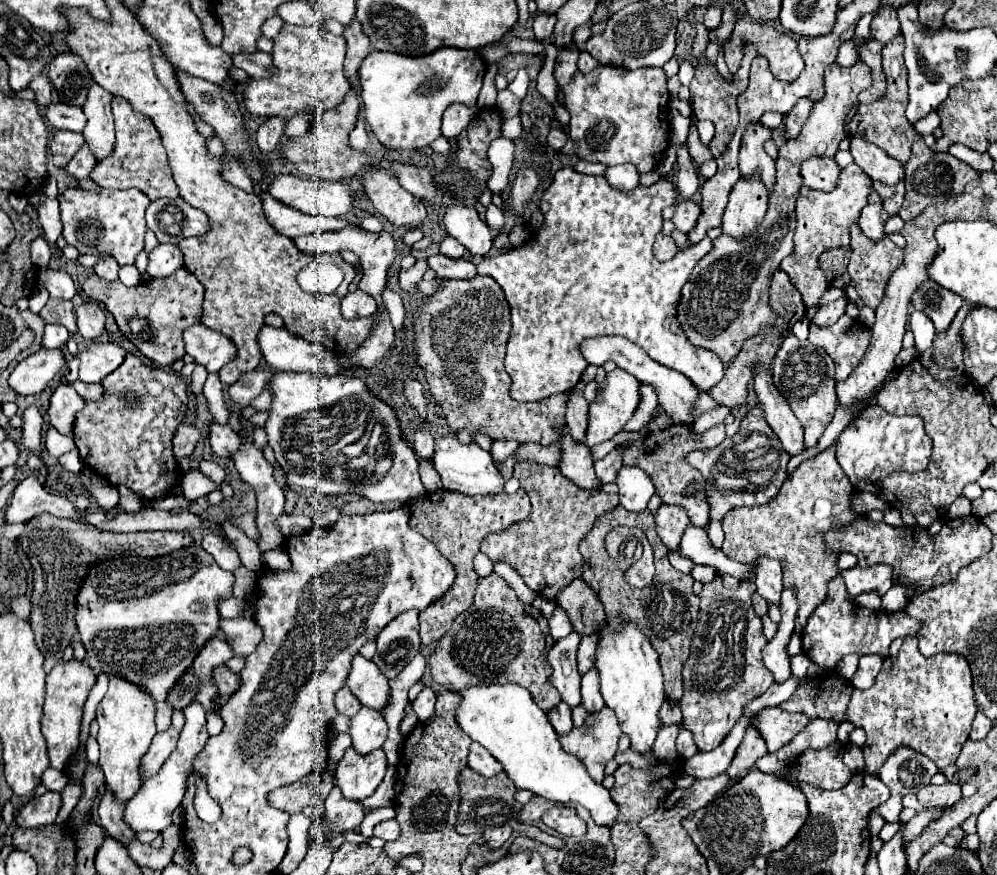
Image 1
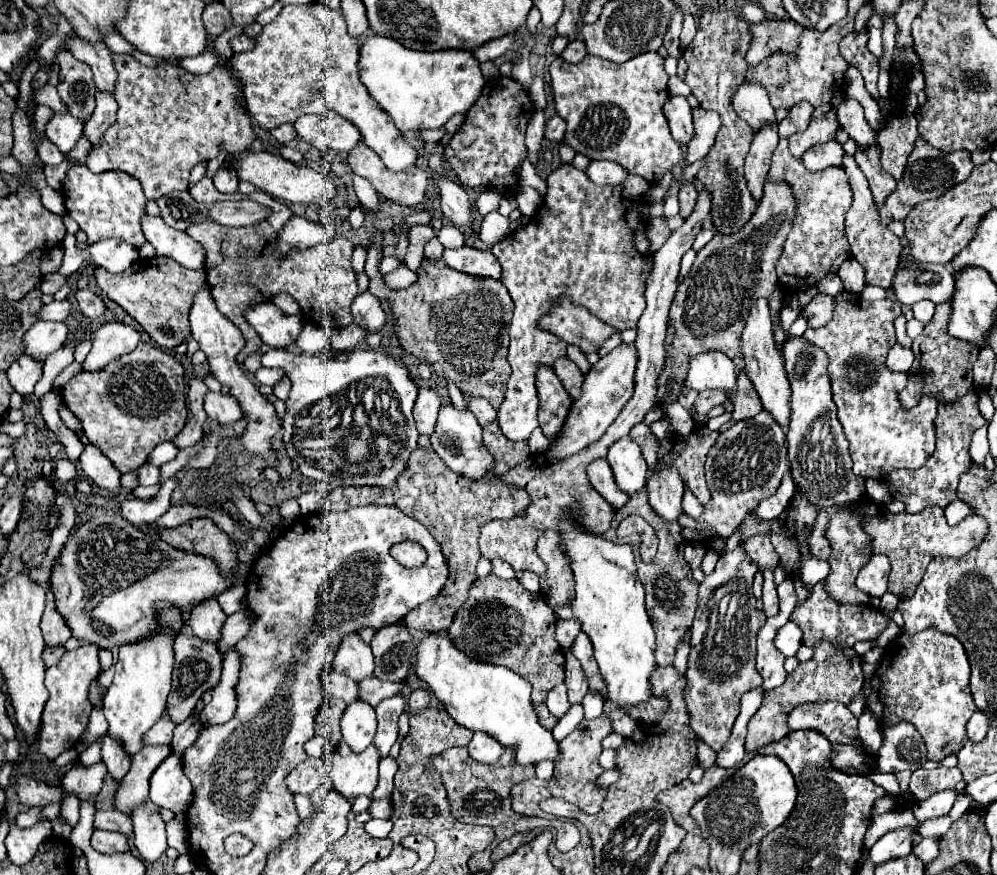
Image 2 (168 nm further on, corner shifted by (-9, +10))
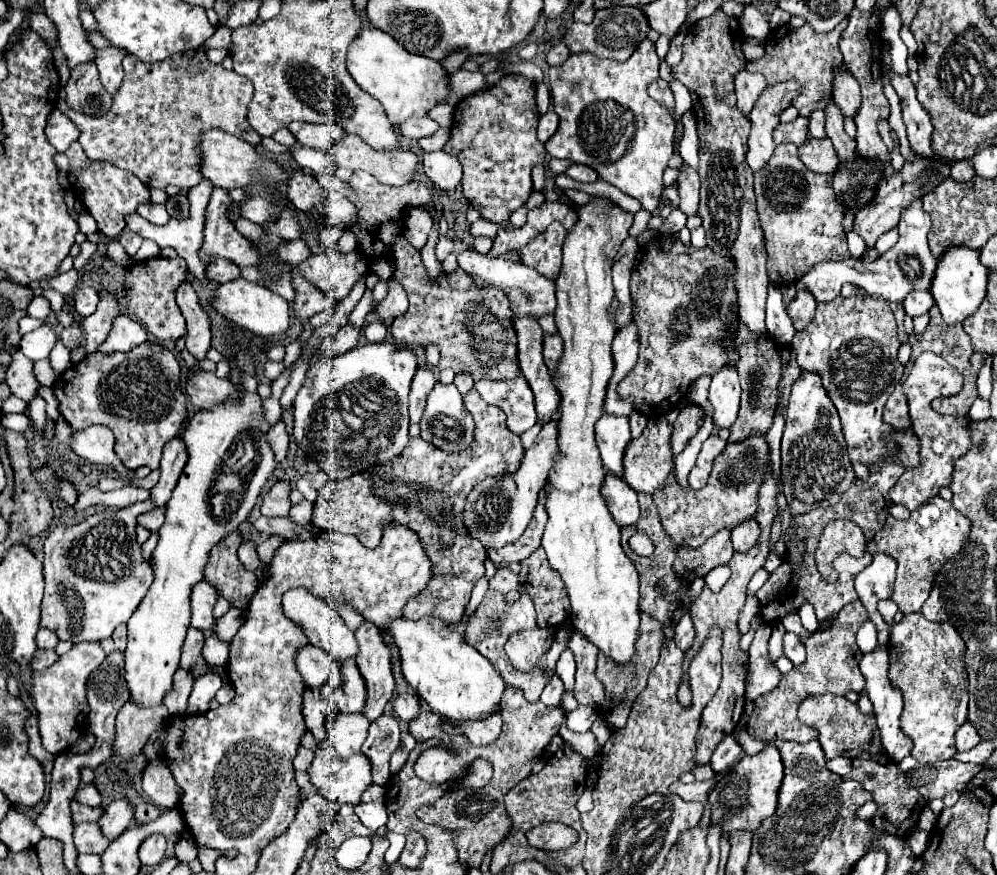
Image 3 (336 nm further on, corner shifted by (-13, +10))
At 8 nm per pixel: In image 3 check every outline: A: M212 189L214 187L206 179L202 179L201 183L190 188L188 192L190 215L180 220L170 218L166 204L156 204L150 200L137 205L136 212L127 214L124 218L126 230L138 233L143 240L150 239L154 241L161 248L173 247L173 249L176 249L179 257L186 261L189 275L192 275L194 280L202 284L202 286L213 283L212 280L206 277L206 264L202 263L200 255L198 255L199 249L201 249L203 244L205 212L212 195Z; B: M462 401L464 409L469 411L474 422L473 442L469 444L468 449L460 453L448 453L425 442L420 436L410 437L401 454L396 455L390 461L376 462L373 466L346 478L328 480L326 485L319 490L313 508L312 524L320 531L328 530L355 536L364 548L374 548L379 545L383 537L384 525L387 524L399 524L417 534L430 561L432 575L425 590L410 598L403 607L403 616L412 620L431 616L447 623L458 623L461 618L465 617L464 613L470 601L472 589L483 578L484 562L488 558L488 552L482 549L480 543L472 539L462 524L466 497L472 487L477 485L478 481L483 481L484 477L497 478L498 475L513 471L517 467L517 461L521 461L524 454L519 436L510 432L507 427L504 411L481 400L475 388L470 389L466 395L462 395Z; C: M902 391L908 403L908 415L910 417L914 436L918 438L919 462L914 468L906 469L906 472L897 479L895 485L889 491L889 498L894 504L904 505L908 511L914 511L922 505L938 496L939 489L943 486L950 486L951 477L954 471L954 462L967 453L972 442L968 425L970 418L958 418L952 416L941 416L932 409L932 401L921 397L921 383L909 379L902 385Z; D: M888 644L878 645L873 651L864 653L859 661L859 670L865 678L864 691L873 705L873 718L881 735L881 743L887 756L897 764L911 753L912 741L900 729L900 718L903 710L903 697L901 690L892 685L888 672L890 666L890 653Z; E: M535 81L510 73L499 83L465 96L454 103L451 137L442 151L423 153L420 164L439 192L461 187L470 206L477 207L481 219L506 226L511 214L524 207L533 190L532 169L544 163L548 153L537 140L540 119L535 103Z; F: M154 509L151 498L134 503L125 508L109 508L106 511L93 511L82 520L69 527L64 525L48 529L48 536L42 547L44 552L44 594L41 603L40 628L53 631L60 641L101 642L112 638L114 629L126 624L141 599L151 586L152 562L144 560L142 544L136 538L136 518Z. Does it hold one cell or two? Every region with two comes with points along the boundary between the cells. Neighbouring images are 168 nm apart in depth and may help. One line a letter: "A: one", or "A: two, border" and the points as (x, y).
A: two, border (135, 212), (146, 220), (158, 225), (165, 224), (170, 218)
B: one
C: one
D: one
E: two, border (442, 150), (452, 154), (461, 165), (459, 186)
F: one

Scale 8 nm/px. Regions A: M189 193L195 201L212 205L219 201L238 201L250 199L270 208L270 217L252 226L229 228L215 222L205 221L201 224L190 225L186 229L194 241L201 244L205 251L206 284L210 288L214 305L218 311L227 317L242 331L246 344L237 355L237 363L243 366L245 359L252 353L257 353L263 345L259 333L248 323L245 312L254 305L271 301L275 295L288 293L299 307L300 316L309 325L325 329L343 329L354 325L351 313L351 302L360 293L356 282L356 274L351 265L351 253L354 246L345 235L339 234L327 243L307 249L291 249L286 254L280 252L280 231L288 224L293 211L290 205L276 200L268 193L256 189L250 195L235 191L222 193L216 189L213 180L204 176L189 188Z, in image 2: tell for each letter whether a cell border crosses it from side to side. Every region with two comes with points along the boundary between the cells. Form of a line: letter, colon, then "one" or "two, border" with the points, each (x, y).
A: one

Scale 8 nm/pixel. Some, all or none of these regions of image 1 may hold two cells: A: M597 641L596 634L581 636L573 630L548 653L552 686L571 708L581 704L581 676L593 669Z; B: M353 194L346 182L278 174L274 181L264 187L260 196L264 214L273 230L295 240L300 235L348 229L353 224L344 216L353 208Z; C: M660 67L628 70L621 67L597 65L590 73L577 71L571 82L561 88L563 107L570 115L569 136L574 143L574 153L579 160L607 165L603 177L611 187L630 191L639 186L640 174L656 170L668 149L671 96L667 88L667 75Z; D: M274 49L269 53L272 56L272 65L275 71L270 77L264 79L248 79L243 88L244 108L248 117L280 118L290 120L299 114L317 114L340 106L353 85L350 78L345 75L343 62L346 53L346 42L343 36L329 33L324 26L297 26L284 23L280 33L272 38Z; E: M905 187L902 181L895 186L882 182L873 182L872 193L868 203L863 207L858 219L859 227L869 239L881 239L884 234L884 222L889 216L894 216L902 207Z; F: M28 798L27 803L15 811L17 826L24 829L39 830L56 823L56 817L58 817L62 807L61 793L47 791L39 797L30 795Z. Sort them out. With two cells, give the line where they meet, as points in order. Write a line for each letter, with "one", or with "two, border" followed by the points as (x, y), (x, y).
A: two, border (581, 636), (576, 652), (576, 666), (580, 676)
B: two, border (264, 191), (283, 204), (292, 206), (304, 213), (343, 217)
C: two, border (607, 167), (629, 162), (639, 174)
D: one
E: two, border (872, 190), (879, 194), (883, 209), (888, 216)
F: one

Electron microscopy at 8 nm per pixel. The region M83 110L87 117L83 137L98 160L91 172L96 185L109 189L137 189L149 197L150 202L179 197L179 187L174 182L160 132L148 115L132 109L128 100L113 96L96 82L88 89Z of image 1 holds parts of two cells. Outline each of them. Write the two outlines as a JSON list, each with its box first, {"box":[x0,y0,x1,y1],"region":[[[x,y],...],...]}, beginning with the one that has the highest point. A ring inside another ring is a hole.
[{"box":[83,82,115,161],"region":[[[92,82],[83,105],[87,117],[83,137],[98,161],[108,158],[113,151],[115,121],[111,110],[112,99],[112,93]]]},{"box":[91,96,179,201],"region":[[[113,96],[111,110],[115,121],[115,141],[108,158],[97,161],[91,172],[91,179],[101,188],[137,189],[151,201],[160,198],[179,197],[179,187],[173,179],[167,153],[162,144],[160,132],[148,115],[132,109],[128,100]]]}]

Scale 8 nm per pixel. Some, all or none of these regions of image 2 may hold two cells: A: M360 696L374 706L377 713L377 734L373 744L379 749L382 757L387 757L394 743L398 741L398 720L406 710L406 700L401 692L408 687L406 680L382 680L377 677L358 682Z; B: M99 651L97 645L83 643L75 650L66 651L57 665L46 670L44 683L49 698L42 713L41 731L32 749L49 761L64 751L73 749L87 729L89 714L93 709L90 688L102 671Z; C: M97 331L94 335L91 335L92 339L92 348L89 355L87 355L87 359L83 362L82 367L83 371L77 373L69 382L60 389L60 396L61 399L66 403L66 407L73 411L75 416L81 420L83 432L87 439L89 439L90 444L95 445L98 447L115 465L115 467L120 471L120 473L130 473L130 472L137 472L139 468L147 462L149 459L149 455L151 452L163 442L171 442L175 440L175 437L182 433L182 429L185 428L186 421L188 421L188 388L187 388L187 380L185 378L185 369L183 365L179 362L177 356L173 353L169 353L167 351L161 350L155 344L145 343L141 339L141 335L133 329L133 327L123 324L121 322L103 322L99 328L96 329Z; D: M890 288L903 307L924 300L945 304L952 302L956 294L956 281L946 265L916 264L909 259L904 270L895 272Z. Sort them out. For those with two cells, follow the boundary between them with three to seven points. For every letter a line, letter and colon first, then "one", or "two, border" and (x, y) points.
A: two, border (400, 694), (394, 694), (374, 706)
B: one
C: two, border (141, 341), (133, 350), (111, 360), (102, 368), (91, 371), (83, 370)
D: one

